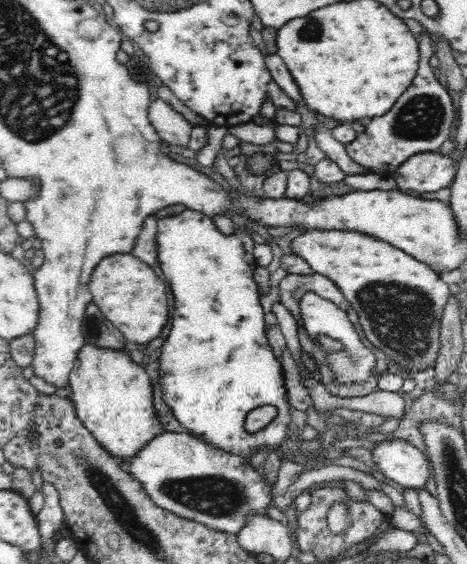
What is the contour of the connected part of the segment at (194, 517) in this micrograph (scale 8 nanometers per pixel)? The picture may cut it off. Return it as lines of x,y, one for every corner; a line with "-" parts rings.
163,430
154,435
131,459
115,457
159,507
191,521
237,535
251,512
267,511
272,484
258,470
226,451
207,445
187,432

